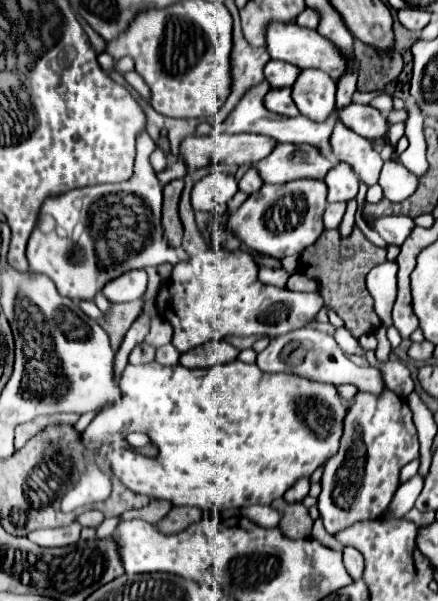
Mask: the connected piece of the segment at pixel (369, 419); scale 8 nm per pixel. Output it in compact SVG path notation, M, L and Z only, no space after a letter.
M384 390L380 398L358 392L348 408L348 418L344 420L340 450L326 462L320 482L322 492L318 496L318 510L328 534L336 536L356 522L382 518L400 488L400 470L404 468L402 482L410 480L418 472L418 448L420 442L412 422L412 410L400 396L392 390Z

